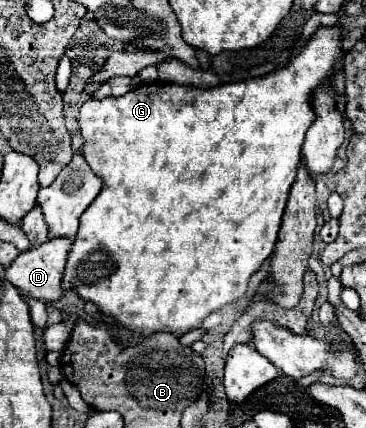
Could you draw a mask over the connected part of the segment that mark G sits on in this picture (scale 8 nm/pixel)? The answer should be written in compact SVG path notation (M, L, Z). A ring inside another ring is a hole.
M321 26L311 34L311 38L305 42L305 46L299 50L297 56L293 56L285 66L281 66L277 72L271 72L261 78L249 78L243 82L229 82L215 88L193 88L193 86L181 86L181 84L141 84L139 88L131 90L129 94L121 98L103 98L103 100L87 100L81 106L79 124L85 138L83 156L91 170L103 180L101 192L91 202L91 206L85 210L81 218L79 232L75 236L73 248L69 252L67 268L63 274L65 282L71 282L73 290L85 298L97 304L97 308L103 314L113 316L121 326L125 326L129 332L141 332L141 334L153 334L153 332L173 332L173 334L185 334L193 328L197 328L203 318L221 306L229 302L237 302L245 296L249 278L261 268L261 264L273 254L277 232L281 226L281 216L285 210L285 202L289 196L289 188L295 182L297 166L301 162L301 148L305 140L305 132L315 120L313 112L313 92L315 88L331 82L335 74L339 72L339 62L343 62L343 26Z

